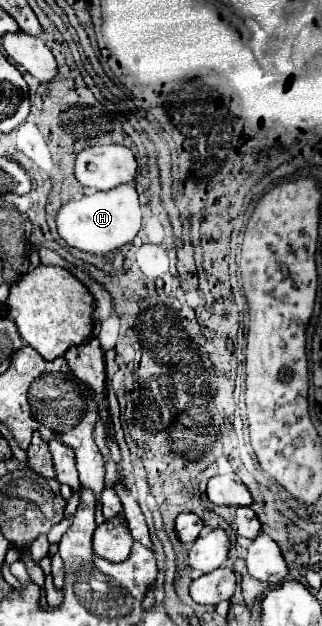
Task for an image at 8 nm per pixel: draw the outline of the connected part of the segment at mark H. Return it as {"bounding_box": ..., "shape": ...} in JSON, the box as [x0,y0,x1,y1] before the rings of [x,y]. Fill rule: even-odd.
{"bounding_box":[56,183,142,255],"shape":[[[128,183],[110,191],[96,191],[80,199],[72,199],[58,211],[56,225],[60,237],[70,247],[78,247],[80,251],[86,253],[104,255],[134,241],[134,237],[140,231],[140,219],[142,219],[142,211],[140,211],[138,193],[136,187]]]}

